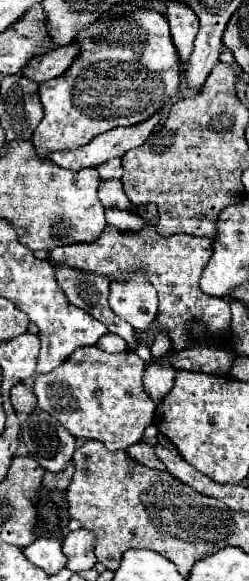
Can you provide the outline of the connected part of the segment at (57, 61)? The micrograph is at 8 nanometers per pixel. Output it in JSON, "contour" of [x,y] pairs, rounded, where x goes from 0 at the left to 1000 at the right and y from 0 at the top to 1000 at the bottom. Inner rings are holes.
{"contour":[[[281,74],[265,81],[225,81],[193,91],[177,91],[177,95],[153,95],[153,98],[120,102],[112,112],[88,119],[88,126],[145,143],[217,136],[273,119],[273,112],[297,105],[297,98],[313,91],[321,91],[313,74]]]}

